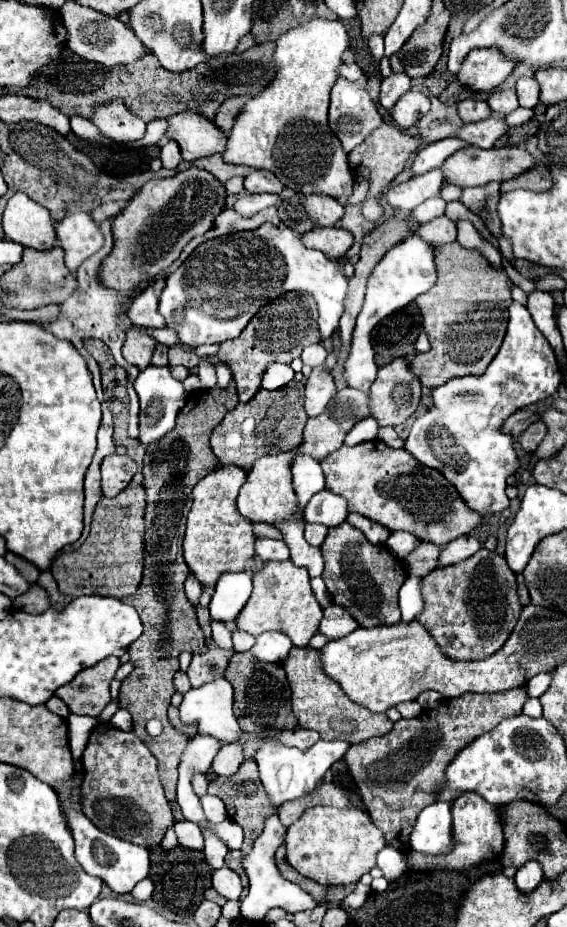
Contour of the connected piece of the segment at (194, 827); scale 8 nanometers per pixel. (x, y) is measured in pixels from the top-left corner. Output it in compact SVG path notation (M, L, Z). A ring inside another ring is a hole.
M183 820L176 822L176 836L178 842L190 850L202 850L204 848L204 840L202 840L202 832L200 826L194 822Z

